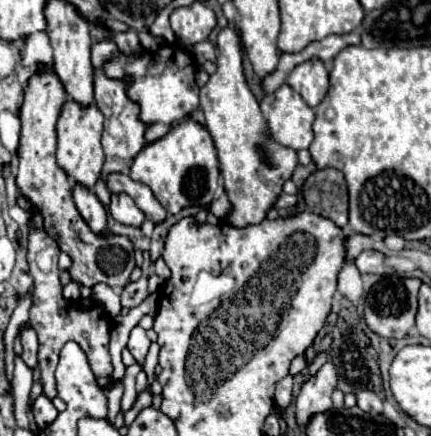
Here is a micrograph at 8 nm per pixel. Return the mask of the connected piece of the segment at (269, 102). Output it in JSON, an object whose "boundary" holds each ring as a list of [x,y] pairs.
{"boundary":[[[287,84],[277,92],[265,94],[259,102],[263,118],[267,120],[271,136],[293,150],[309,148],[313,140],[313,120],[315,112],[305,104],[305,100]]]}

